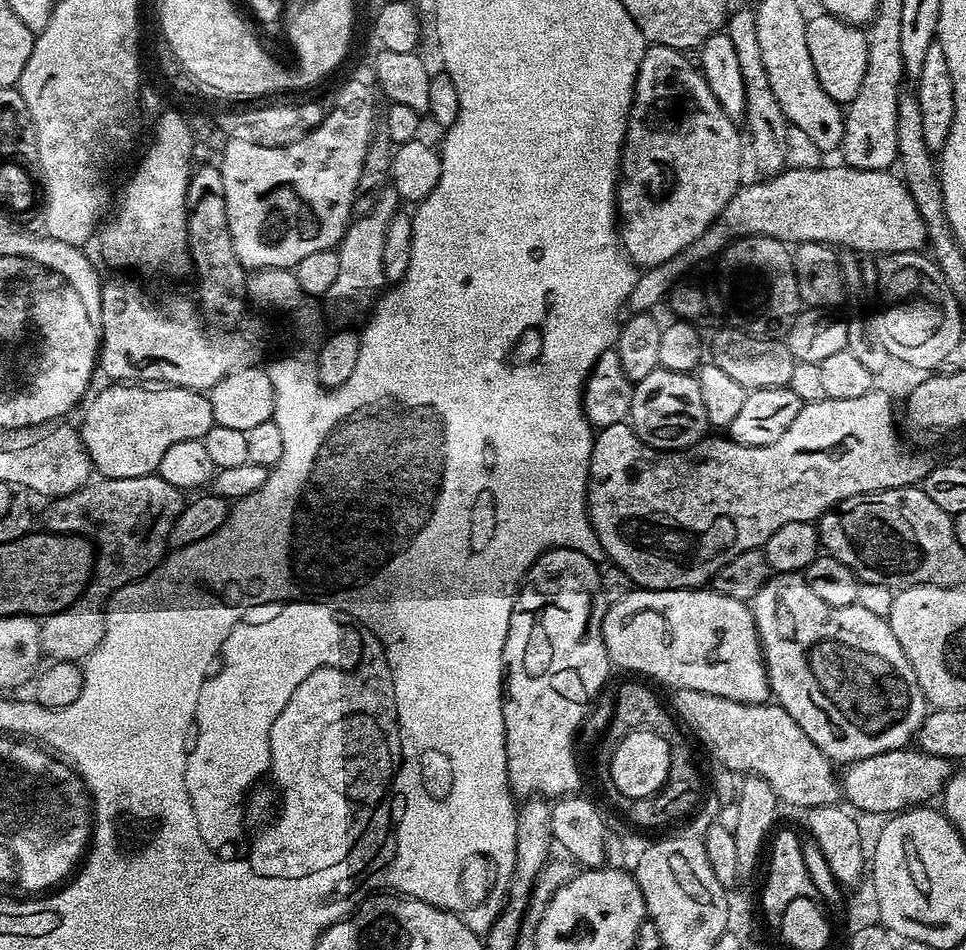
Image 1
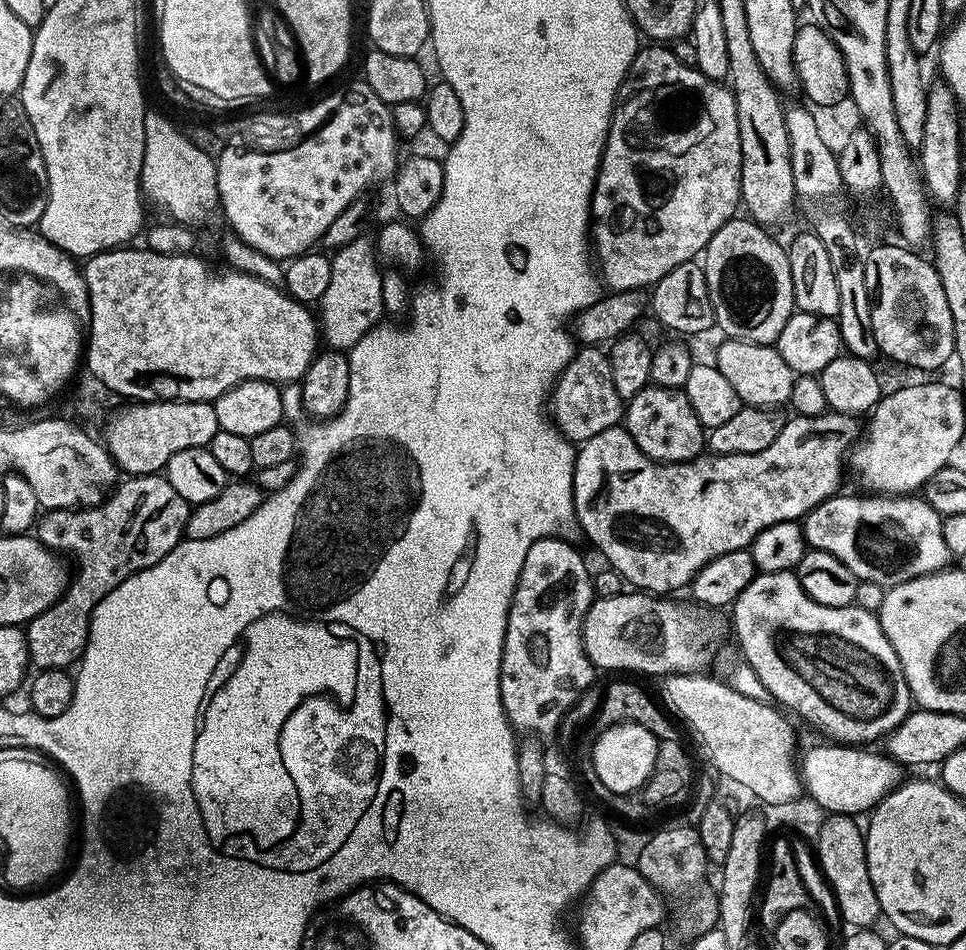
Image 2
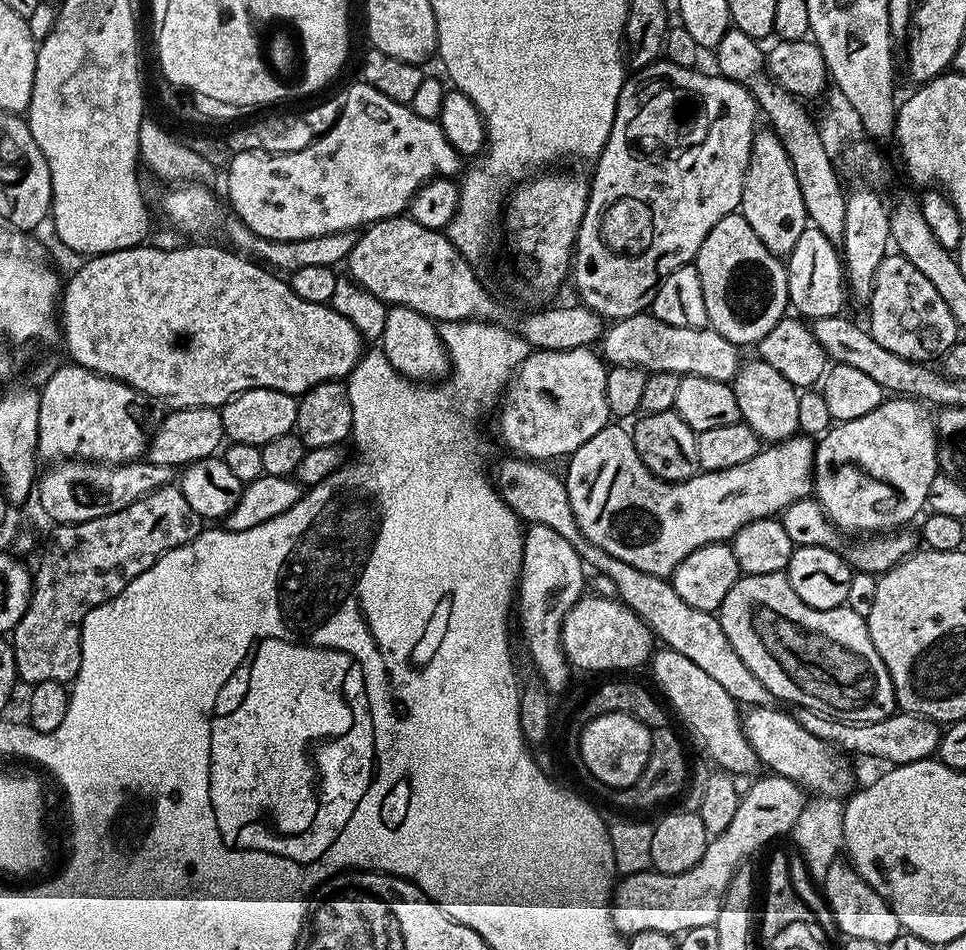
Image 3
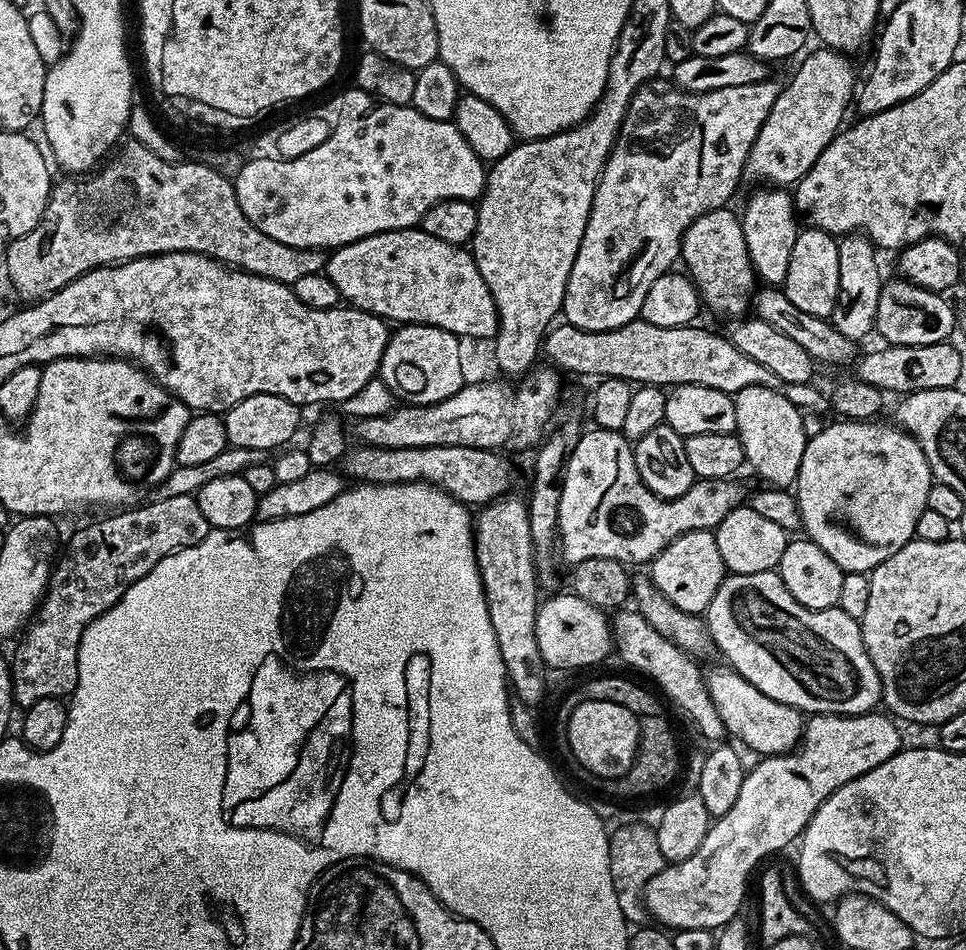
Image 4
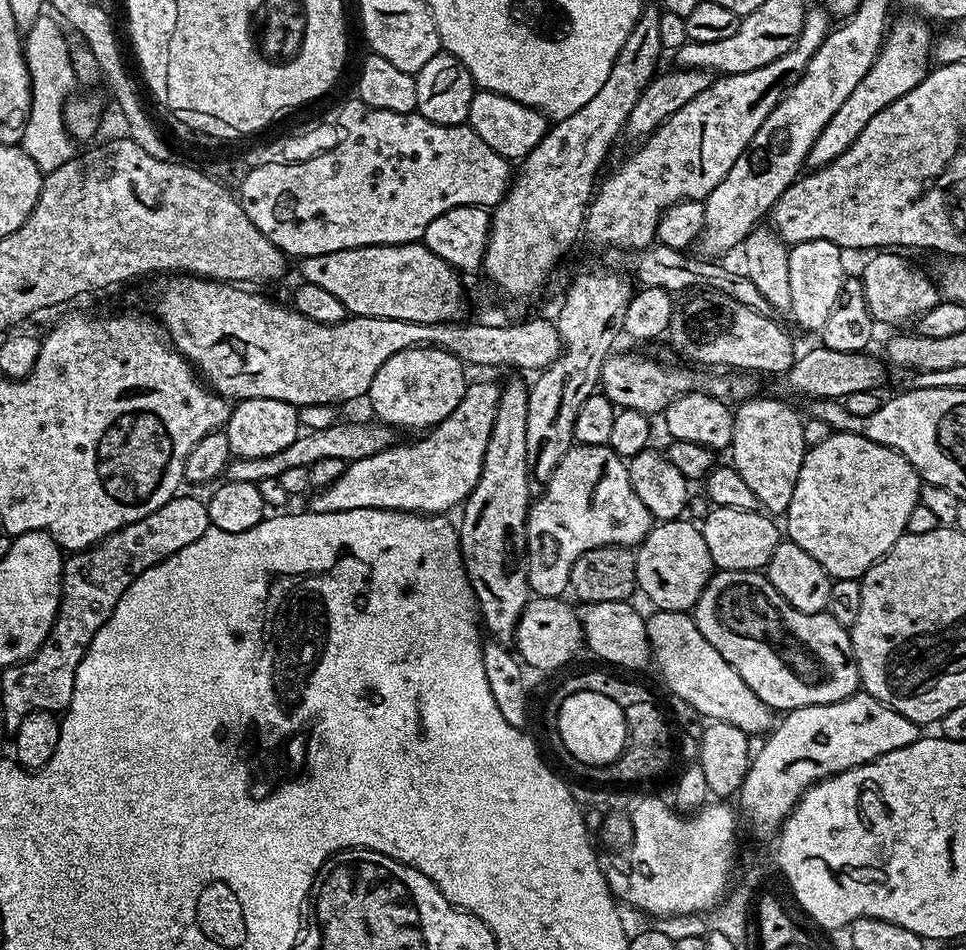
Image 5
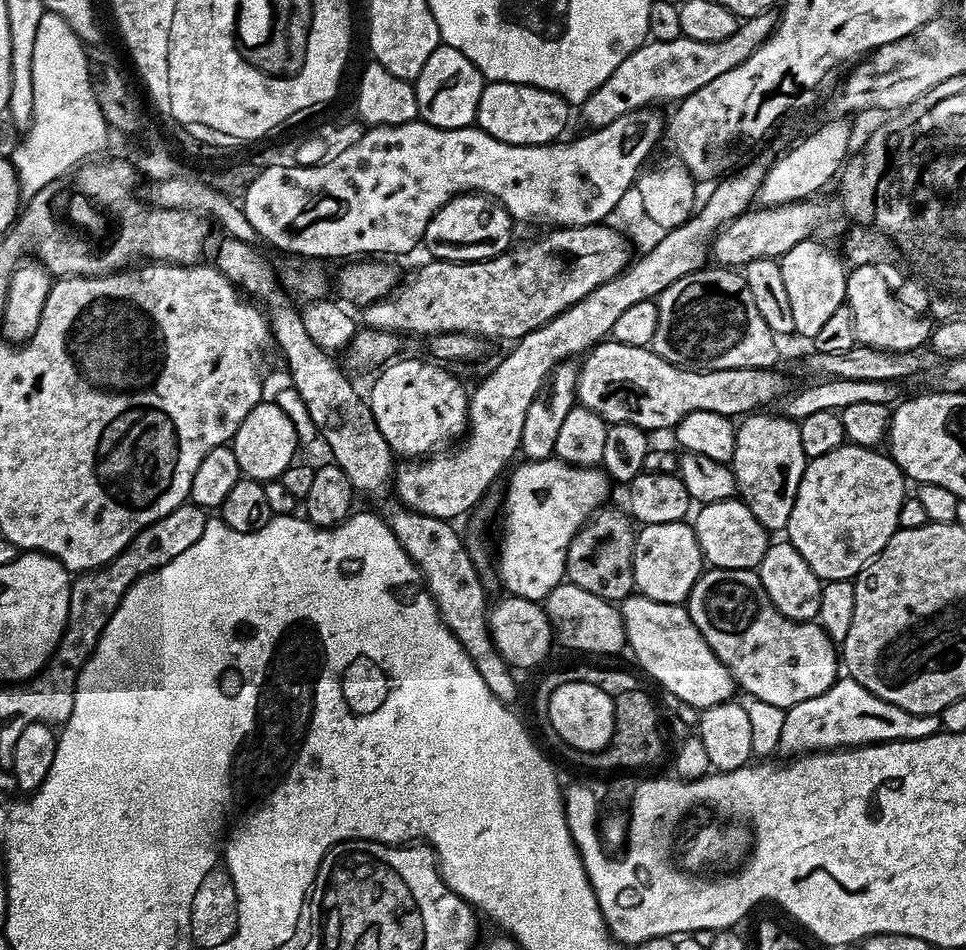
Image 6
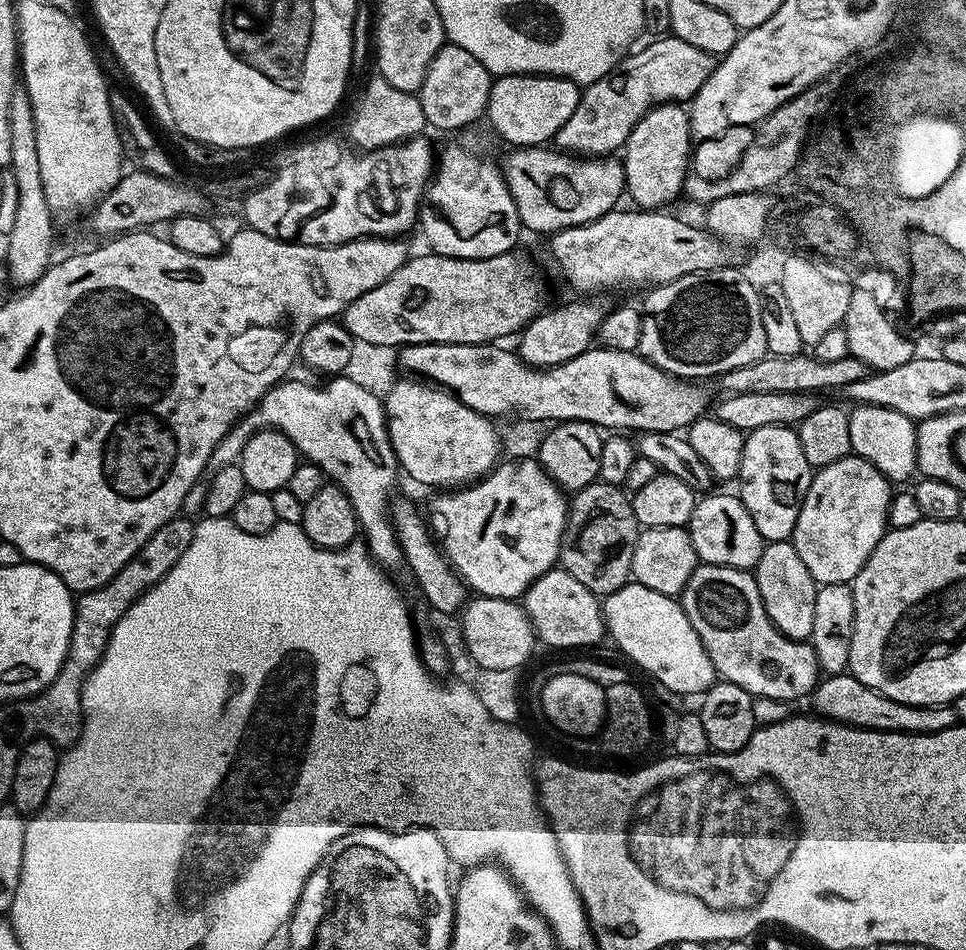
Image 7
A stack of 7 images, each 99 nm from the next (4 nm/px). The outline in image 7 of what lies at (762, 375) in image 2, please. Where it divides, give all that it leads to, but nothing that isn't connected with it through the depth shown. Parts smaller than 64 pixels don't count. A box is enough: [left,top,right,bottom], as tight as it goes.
[738,424,814,542]

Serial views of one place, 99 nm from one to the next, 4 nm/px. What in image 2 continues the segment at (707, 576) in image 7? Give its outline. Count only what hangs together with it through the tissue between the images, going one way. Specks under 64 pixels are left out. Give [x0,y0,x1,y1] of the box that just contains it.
[730,571,914,746]

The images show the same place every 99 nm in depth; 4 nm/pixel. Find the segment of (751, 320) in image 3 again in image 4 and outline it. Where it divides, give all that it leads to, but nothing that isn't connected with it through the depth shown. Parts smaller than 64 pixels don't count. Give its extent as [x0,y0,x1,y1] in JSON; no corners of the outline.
[680,206,758,318]

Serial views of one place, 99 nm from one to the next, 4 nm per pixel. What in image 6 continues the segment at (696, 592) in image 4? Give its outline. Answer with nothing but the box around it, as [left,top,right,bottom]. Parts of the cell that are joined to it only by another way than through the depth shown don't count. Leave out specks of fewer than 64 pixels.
[634,522,706,604]

